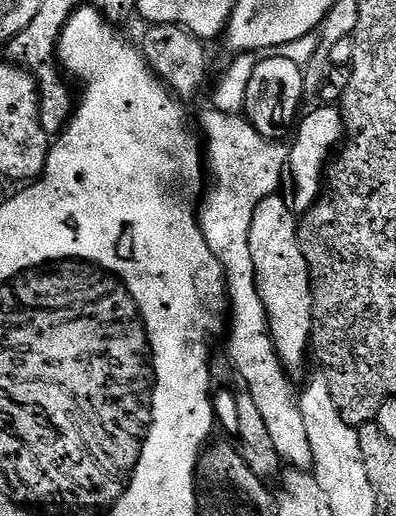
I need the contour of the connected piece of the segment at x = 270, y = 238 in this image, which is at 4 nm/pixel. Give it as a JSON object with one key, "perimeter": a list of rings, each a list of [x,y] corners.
{"perimeter":[[[281,193],[269,194],[264,200],[260,200],[260,204],[256,208],[256,212],[252,216],[252,232],[248,232],[248,244],[250,245],[250,252],[252,254],[252,264],[254,265],[254,279],[258,285],[258,292],[260,294],[260,300],[264,304],[266,309],[266,319],[270,325],[270,335],[274,341],[274,347],[278,353],[278,359],[282,362],[283,366],[286,367],[287,371],[291,375],[297,376],[302,369],[306,366],[306,354],[308,358],[308,351],[311,349],[310,345],[310,333],[314,327],[314,313],[312,312],[312,292],[310,291],[310,269],[308,264],[304,260],[304,252],[300,252],[300,244],[298,243],[298,223],[299,219],[296,217],[291,203],[286,202],[282,199],[283,195]]]}

